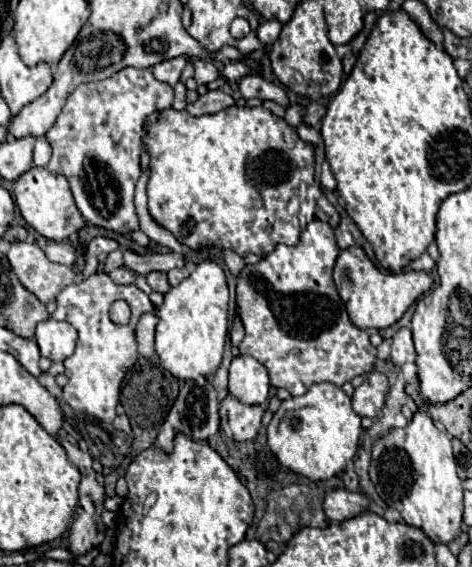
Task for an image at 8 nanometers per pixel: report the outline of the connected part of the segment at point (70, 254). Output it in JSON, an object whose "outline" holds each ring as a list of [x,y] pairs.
{"outline":[[[47,242],[43,250],[45,250],[45,256],[51,262],[59,262],[59,264],[65,264],[65,266],[73,266],[73,262],[77,258],[75,248],[67,242]]]}

